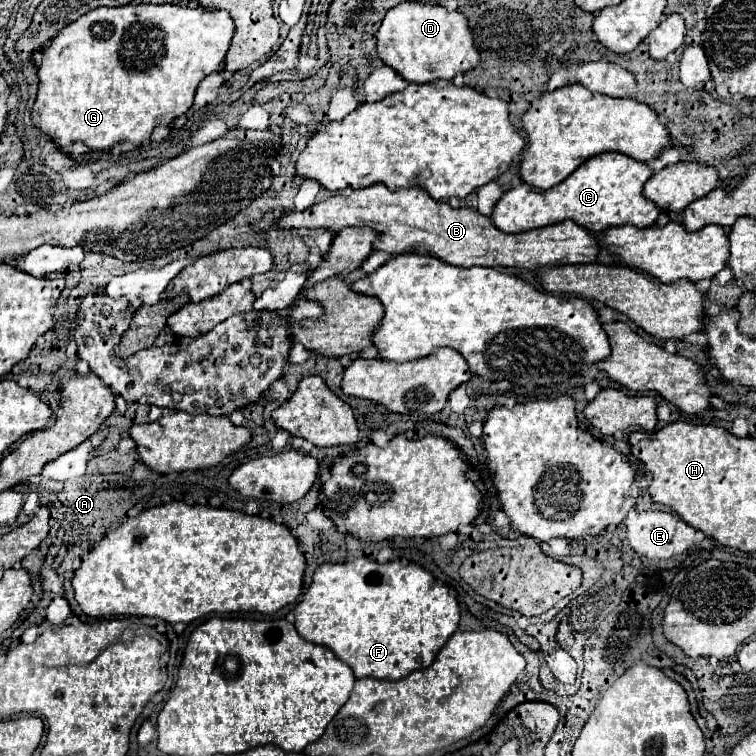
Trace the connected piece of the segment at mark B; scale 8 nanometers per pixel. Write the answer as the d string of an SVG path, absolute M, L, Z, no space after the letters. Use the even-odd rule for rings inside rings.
M373 184L363 190L353 190L349 196L331 196L315 206L311 206L305 212L289 212L285 216L275 218L273 212L265 214L263 220L259 220L257 228L267 228L271 224L279 224L283 228L325 228L333 232L341 232L345 226L369 226L373 230L381 232L381 238L375 242L377 250L385 250L391 256L405 254L405 252L417 252L417 254L431 254L441 258L447 264L453 266L513 266L513 268L525 268L525 270L539 270L547 266L563 266L563 264L591 264L599 256L599 242L593 232L587 228L575 224L573 220L559 222L555 226L545 226L537 230L527 230L521 234L505 234L495 228L493 220L471 210L471 208L451 208L447 202L435 202L425 190L421 188L409 188L409 190L395 190L391 192L383 184Z

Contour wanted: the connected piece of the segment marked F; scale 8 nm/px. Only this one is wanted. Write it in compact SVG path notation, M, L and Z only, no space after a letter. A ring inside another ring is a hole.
M355 558L343 564L321 564L313 574L313 584L293 612L295 628L305 640L333 650L345 664L349 664L355 678L373 676L381 680L399 680L413 670L431 666L437 652L459 624L457 600L449 594L447 586L437 584L431 572L415 563L377 564L367 558Z

